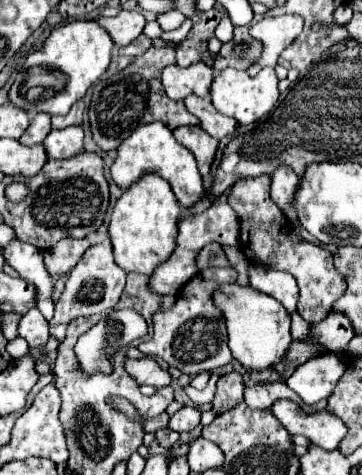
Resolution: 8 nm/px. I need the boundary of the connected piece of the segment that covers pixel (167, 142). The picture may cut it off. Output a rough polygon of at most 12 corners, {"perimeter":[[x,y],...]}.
{"perimeter":[[162,122],[138,126],[118,148],[112,180],[166,178],[182,208],[204,194],[192,152]]}

